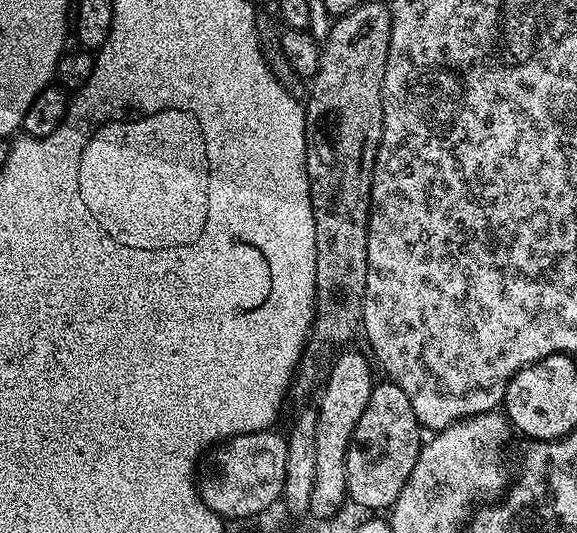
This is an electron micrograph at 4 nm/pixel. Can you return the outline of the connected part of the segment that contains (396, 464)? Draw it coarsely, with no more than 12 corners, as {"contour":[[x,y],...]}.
{"contour":[[379,380],[346,460],[347,498],[389,510],[424,430],[394,381]]}

